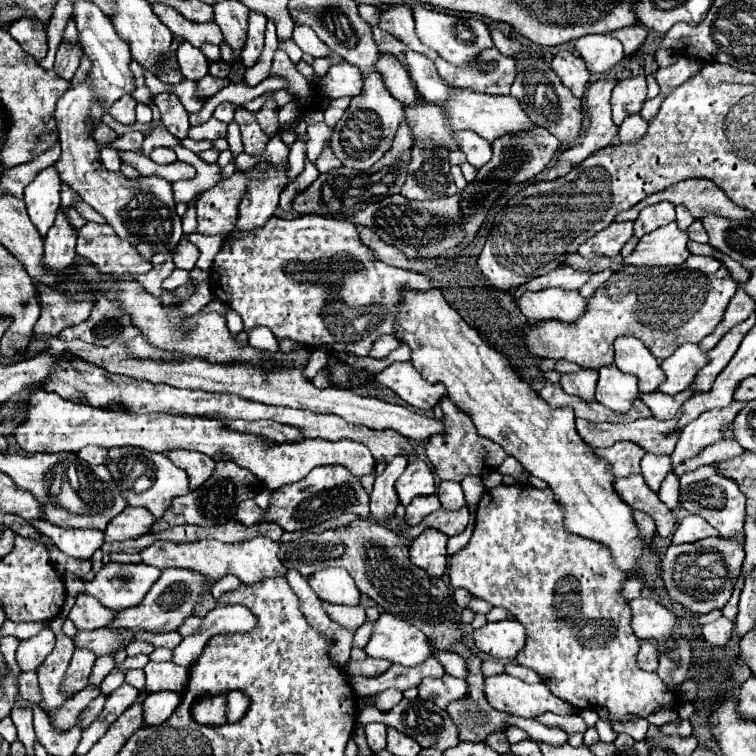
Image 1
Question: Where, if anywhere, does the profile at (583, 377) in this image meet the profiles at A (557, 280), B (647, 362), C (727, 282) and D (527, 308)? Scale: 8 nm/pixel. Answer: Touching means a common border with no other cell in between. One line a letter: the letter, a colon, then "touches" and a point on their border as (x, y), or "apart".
A: apart
B: apart
C: touches (590, 369)
D: apart

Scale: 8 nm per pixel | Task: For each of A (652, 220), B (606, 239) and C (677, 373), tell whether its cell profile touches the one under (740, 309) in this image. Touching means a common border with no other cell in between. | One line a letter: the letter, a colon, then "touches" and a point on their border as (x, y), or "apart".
A: apart
B: apart
C: touches (703, 348)

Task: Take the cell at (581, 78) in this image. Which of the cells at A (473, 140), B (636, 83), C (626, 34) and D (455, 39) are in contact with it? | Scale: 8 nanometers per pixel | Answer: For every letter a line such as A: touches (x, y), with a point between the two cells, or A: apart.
A: apart
B: apart
C: apart
D: apart

